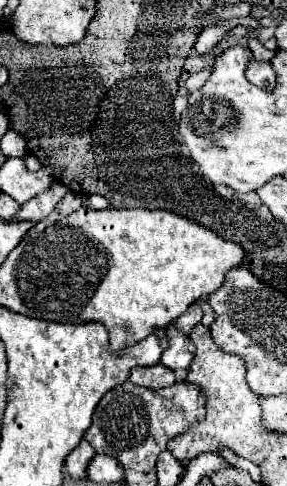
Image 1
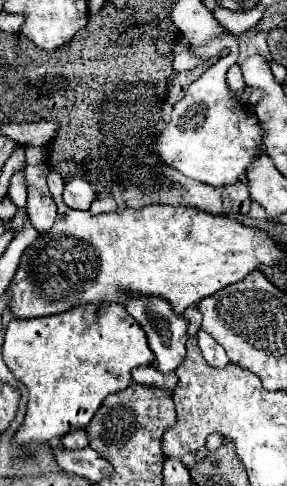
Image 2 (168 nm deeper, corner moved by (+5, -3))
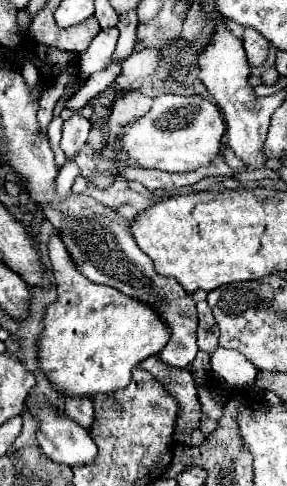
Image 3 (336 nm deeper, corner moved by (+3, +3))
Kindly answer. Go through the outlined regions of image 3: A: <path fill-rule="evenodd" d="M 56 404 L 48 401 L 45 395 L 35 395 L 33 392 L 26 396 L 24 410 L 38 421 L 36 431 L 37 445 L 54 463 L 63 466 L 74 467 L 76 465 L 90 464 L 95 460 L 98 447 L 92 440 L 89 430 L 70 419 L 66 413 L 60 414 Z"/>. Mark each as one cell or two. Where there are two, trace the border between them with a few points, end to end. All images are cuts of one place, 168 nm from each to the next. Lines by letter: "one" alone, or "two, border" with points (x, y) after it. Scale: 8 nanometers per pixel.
A: one

